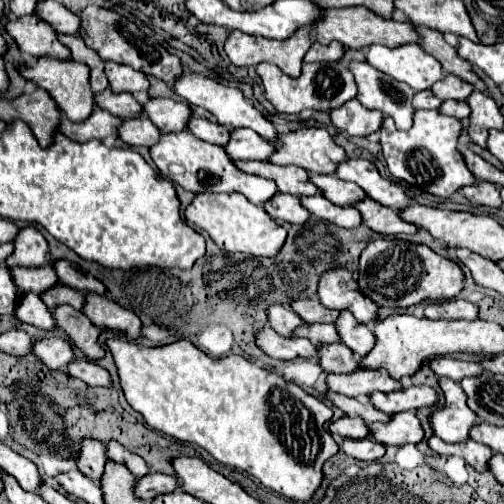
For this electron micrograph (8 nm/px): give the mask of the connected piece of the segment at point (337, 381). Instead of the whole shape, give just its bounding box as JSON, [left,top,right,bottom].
[326,368,402,398]

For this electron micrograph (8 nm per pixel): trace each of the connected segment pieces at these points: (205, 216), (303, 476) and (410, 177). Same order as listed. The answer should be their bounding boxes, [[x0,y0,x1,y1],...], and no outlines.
[[184,194,286,256],[106,338,338,502],[380,110,476,200]]

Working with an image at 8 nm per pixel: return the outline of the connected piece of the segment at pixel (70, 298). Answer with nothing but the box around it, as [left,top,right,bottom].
[40,282,84,310]

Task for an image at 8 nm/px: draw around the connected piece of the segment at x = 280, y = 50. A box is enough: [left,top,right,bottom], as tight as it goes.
[226,26,316,78]

